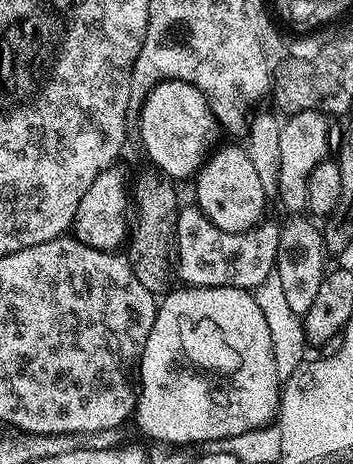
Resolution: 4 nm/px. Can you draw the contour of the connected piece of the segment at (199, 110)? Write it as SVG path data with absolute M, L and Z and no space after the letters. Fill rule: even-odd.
M159 82L145 98L139 111L141 146L149 153L156 169L170 180L192 179L205 165L215 144L219 121L213 114L209 99L199 88L186 82Z

